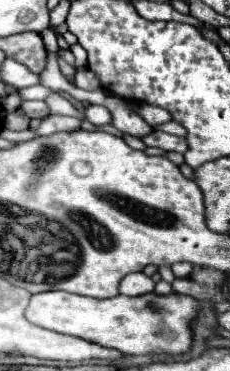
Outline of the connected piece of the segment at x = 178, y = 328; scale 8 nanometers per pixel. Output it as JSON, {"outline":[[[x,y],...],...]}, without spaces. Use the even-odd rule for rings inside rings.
{"outline":[[[55,290],[33,294],[25,318],[41,328],[115,348],[123,354],[181,354],[191,348],[189,322],[195,318],[195,300],[181,294],[157,296],[153,292],[135,298],[119,294],[109,300],[99,300]]]}

